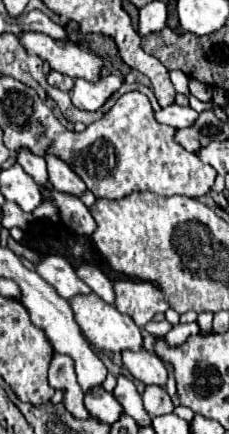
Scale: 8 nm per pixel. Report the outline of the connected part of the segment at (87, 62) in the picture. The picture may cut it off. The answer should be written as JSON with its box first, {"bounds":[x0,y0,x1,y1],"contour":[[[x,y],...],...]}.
{"bounds":[20,33,104,83],"contour":[[[20,33],[20,41],[30,55],[48,61],[50,67],[72,79],[96,83],[102,77],[104,59],[66,41],[56,41],[42,33]]]}

